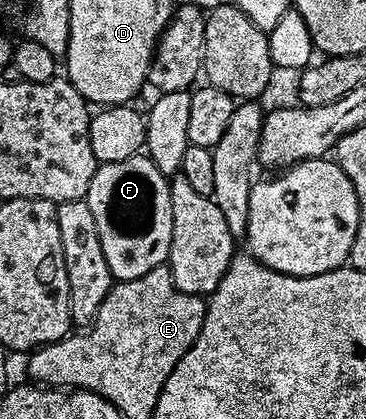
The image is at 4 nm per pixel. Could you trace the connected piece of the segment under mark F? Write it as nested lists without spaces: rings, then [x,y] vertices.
[[[142,153],[134,154],[129,160],[96,165],[93,184],[89,184],[85,200],[89,204],[89,212],[93,212],[93,220],[97,220],[101,252],[105,252],[112,279],[120,282],[137,280],[137,276],[145,276],[145,272],[167,262],[173,240],[173,204],[169,204],[170,191],[168,175],[159,171],[157,164],[153,164],[153,160]]]

